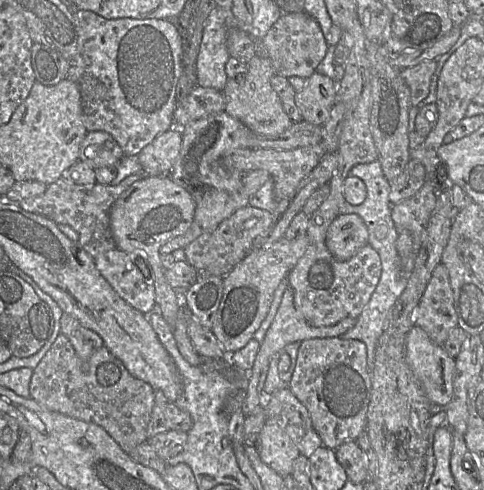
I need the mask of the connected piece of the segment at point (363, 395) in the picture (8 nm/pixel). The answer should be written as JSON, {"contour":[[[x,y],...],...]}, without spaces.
{"contour":[[[327,337],[301,342],[288,387],[308,410],[322,446],[335,450],[366,431],[372,386],[366,356],[366,345],[361,340]]]}

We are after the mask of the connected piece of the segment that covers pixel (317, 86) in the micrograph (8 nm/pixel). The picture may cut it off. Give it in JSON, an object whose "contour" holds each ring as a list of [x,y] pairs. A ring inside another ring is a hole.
{"contour":[[[318,72],[305,79],[304,86],[295,93],[295,104],[302,119],[323,125],[336,101],[337,89],[337,82]]]}

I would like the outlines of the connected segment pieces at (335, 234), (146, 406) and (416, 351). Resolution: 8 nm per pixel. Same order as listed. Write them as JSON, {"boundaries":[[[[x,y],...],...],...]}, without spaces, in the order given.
{"boundaries":[[[[339,214],[329,225],[325,244],[340,261],[353,257],[368,244],[368,229],[357,214]]],[[[61,333],[33,370],[29,391],[30,398],[49,411],[101,426],[127,454],[148,440],[147,426],[155,406],[155,389],[150,384],[132,376],[105,345],[94,351],[89,359],[84,361],[77,356],[69,339]]],[[[417,325],[406,336],[405,358],[429,401],[446,406],[453,394],[455,359]]]]}

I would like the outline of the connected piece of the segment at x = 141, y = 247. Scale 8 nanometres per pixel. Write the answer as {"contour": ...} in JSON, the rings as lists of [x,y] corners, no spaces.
{"contour":[[[162,175],[143,177],[134,182],[118,197],[109,213],[116,248],[141,258],[141,262],[146,262],[146,267],[152,269],[156,307],[172,329],[184,307],[183,295],[166,280],[166,269],[160,260],[160,247],[171,238],[187,231],[193,221],[194,210],[195,203],[189,192],[169,175]]]}

